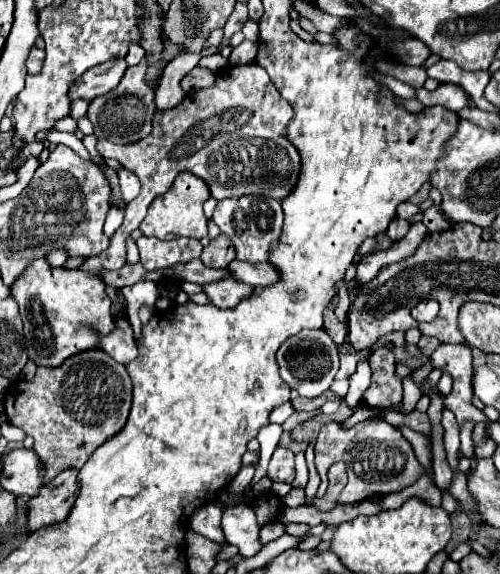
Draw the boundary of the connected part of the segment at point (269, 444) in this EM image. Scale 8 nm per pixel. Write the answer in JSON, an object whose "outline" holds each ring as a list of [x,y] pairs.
{"outline":[[[270,423],[259,430],[256,439],[260,443],[260,459],[255,467],[255,474],[251,482],[252,486],[267,475],[269,461],[278,446],[282,432],[282,426],[274,423]]]}

